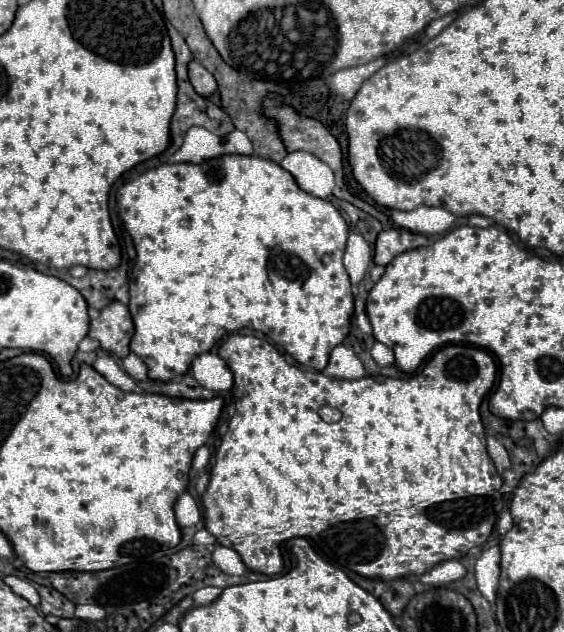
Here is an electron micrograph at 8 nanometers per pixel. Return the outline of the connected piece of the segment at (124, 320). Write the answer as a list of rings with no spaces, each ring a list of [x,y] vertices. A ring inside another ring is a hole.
[[[110,302],[96,320],[90,322],[90,338],[98,340],[100,346],[120,358],[130,354],[130,338],[134,336],[134,324],[128,312],[128,306],[122,302]]]

